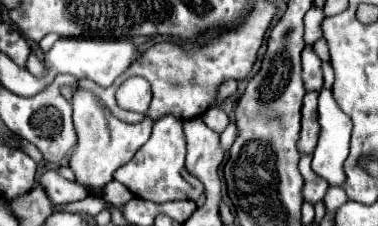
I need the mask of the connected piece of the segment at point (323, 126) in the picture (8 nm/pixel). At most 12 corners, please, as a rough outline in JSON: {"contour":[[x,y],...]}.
{"contour":[[318,96],[320,138],[312,170],[342,186],[352,120],[332,98]]}

